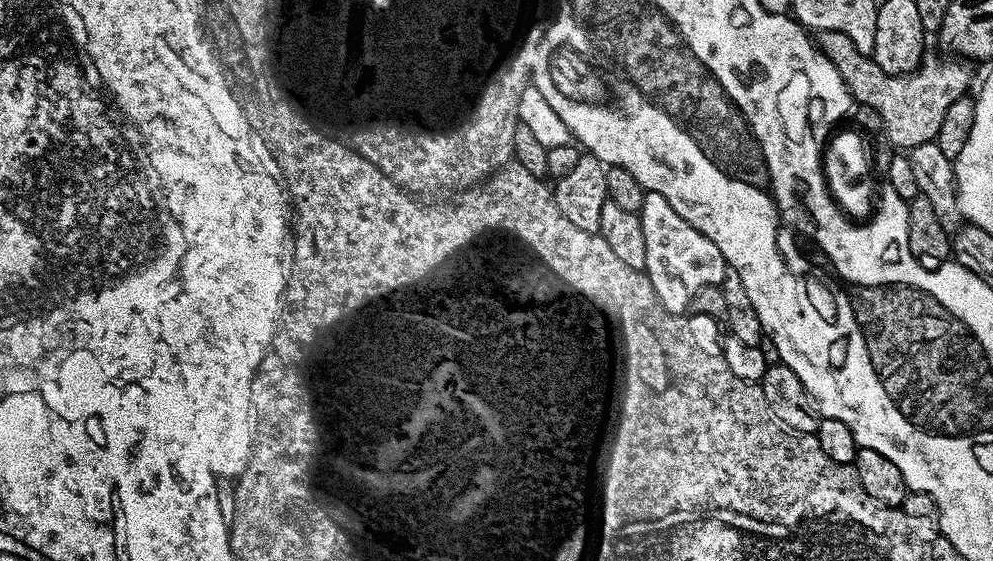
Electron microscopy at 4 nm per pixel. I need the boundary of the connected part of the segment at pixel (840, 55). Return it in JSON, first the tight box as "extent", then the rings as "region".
{"extent":[814,30,969,150],"region":[[[838,30],[816,32],[814,43],[822,54],[826,54],[826,58],[830,58],[830,62],[834,62],[834,70],[838,70],[853,101],[878,110],[890,142],[900,150],[933,143],[942,127],[946,110],[950,110],[950,106],[954,106],[954,102],[969,91],[968,72],[963,68],[965,65],[952,58],[928,58],[907,76],[891,76],[878,68],[872,56],[863,56],[858,46],[854,46],[846,34],[838,34]]]}

